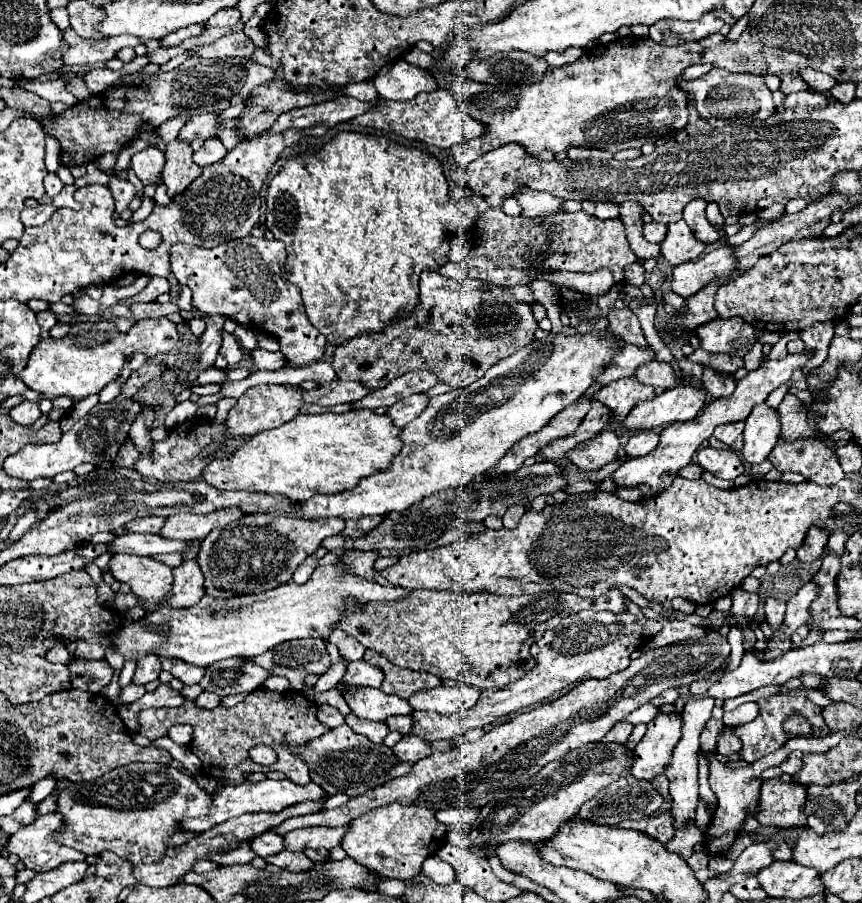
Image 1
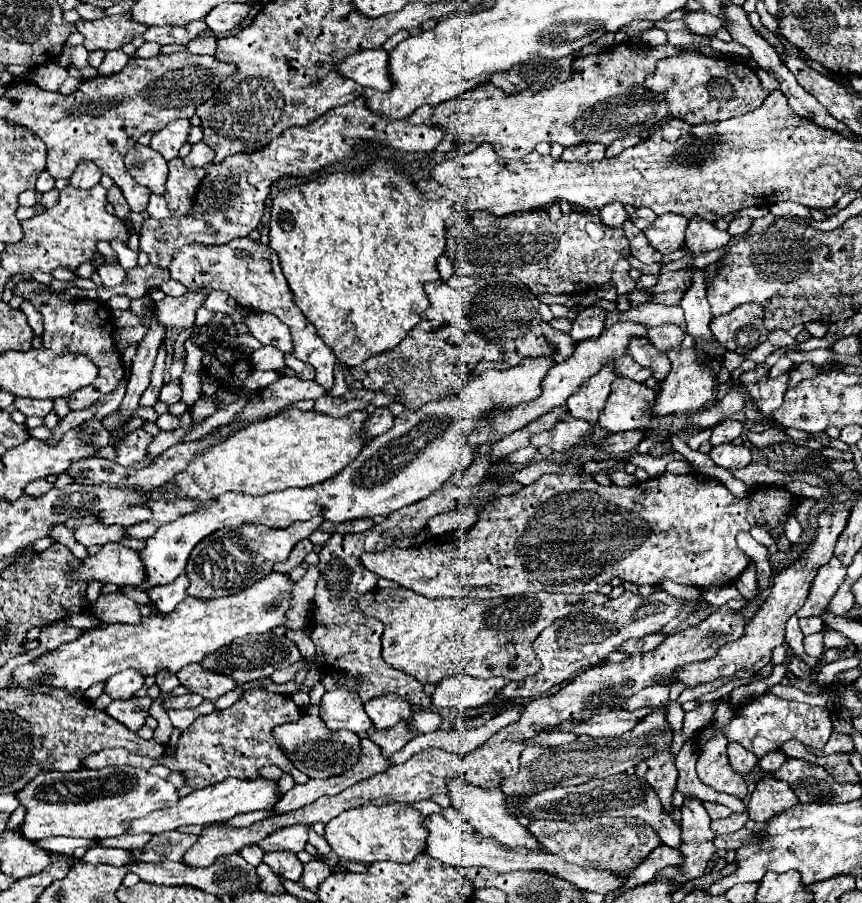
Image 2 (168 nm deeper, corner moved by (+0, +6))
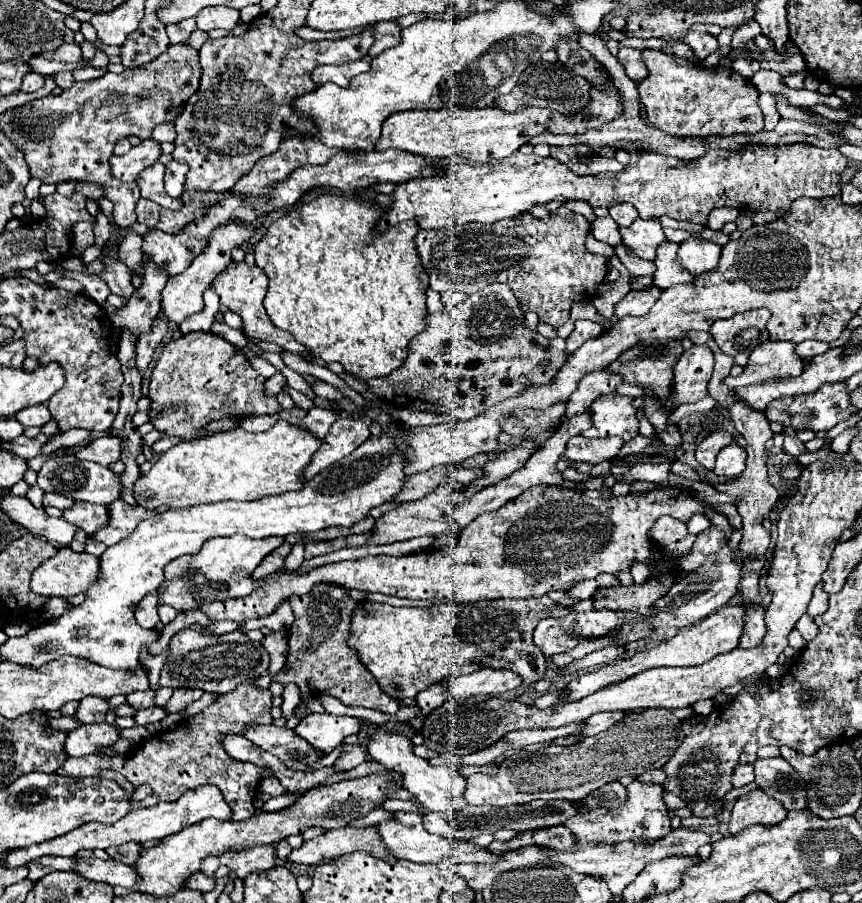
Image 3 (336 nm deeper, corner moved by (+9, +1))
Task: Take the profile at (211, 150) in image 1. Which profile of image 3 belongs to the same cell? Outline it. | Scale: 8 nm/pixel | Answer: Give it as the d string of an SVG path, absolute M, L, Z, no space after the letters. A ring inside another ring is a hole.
M169 161L167 171L165 171L165 191L171 197L179 197L183 193L183 183L189 167L179 161Z

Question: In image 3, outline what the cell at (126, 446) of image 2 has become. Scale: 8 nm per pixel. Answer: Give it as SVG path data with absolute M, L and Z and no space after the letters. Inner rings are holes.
M113 435L113 437L101 437L101 439L95 439L91 441L87 447L79 449L75 453L77 459L83 459L83 461L93 461L93 463L99 463L103 467L109 467L111 463L117 463L121 459L121 437Z

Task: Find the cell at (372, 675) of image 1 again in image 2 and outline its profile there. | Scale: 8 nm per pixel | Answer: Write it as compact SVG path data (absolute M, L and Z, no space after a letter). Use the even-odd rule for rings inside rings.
M336 672L340 678L340 688L326 692L320 702L320 718L328 730L350 730L354 734L368 732L372 728L370 718L358 698L358 682L354 682L344 672Z

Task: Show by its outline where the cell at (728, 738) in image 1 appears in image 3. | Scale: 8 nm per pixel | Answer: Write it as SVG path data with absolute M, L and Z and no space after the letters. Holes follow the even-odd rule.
M745 763L745 765L737 765L733 771L733 787L743 787L747 783L753 781L753 765Z

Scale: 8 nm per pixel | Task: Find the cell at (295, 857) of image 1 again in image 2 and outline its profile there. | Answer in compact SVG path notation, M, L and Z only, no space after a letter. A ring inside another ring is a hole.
M268 852L268 854L264 854L262 862L268 864L276 876L282 876L282 878L292 880L292 882L298 882L298 878L302 874L302 862L298 860L296 854Z

